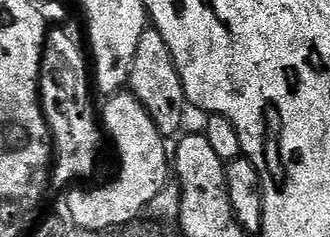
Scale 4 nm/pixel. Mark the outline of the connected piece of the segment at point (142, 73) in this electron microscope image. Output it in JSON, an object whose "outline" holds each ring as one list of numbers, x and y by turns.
{"outline":[[155,27,145,29,138,39,138,51,134,51,134,63,130,67,127,88,136,96,138,103,146,107,150,119,154,119,154,127,158,127,165,139,175,138,185,128,184,112,189,112,190,109,188,96,184,93,174,55,170,55,166,39,162,39]]}

